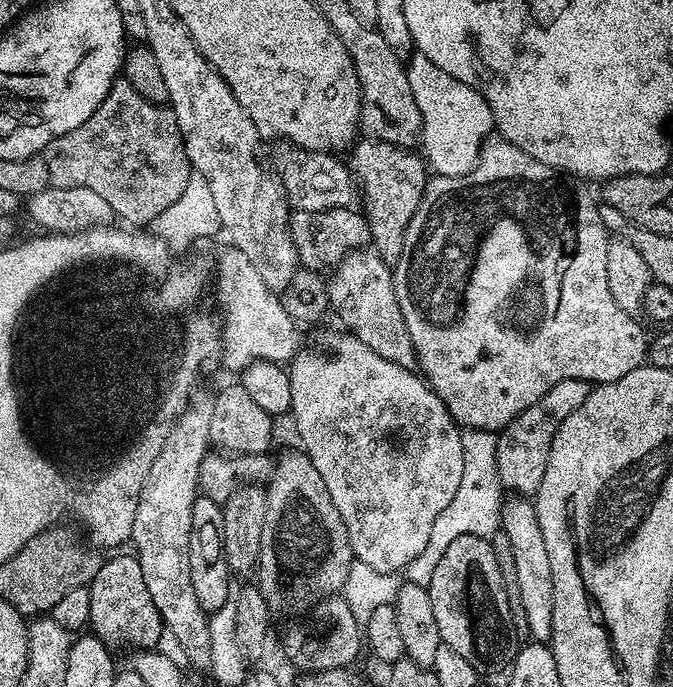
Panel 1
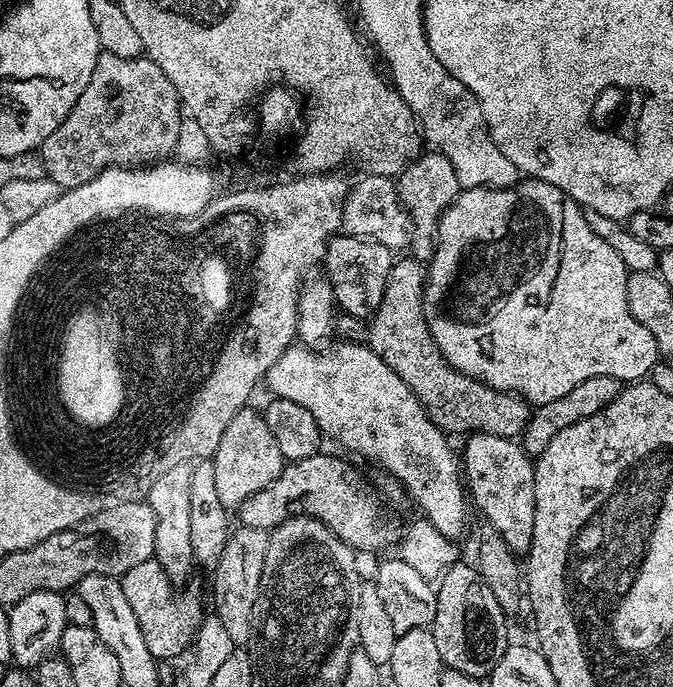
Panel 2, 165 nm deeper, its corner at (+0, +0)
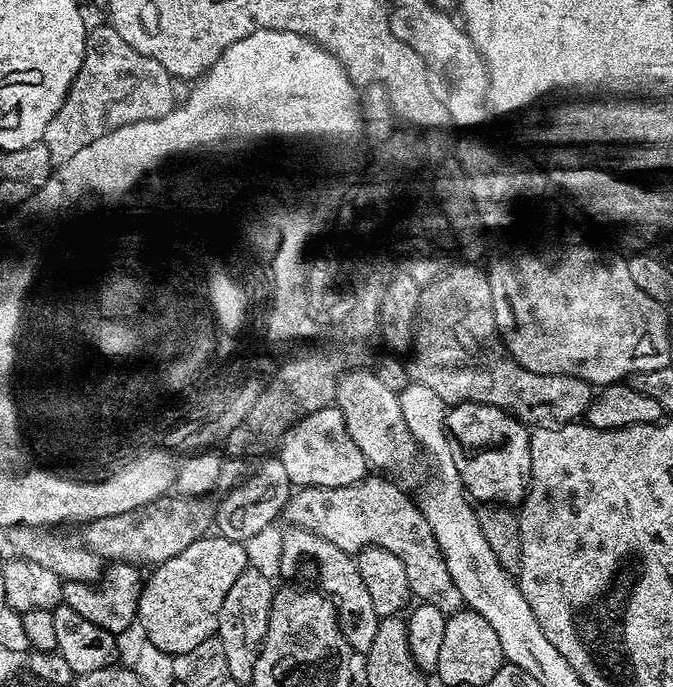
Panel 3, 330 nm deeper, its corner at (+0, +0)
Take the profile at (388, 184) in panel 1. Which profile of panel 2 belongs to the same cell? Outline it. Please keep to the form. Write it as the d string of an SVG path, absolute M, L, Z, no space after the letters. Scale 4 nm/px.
M428 150L428 153L417 155L400 173L395 181L396 192L408 212L411 224L411 255L417 261L424 262L431 257L434 241L436 239L436 227L448 205L456 201L456 195L462 191L458 182L458 174L454 174L454 166L435 150Z

